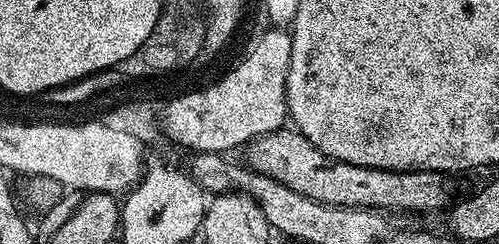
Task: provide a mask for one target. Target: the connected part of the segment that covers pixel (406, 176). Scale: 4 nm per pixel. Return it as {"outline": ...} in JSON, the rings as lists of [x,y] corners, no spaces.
{"outline":[[[280,129],[251,140],[245,148],[252,171],[273,177],[313,201],[338,207],[367,207],[371,211],[439,211],[451,191],[438,171],[382,171],[339,163],[314,147],[294,129]]]}

